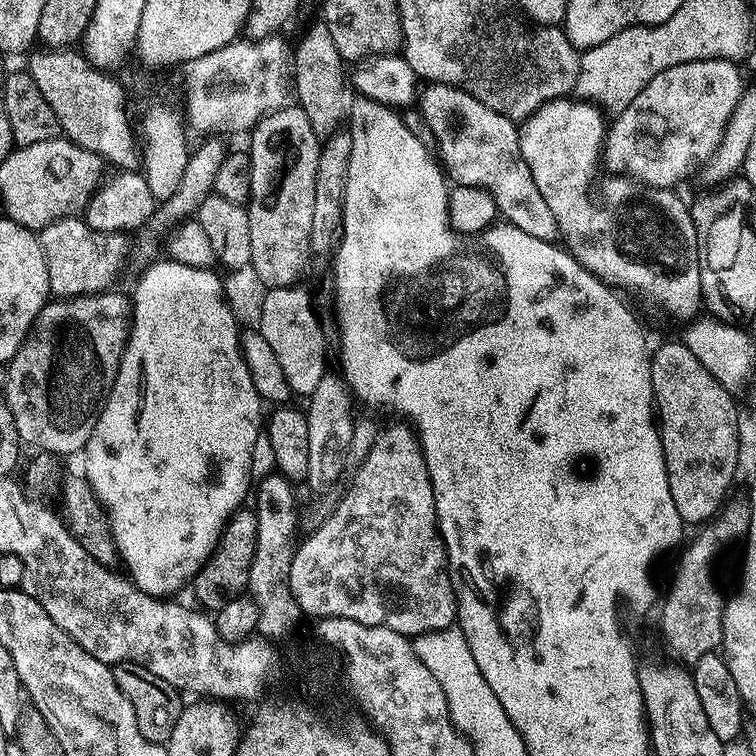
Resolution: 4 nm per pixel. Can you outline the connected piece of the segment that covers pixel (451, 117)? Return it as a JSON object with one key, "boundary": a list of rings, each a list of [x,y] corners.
{"boundary":[[[429,83],[425,88],[428,89],[418,96],[418,111],[434,134],[435,149],[440,150],[438,160],[447,179],[453,185],[485,188],[494,198],[497,213],[507,223],[534,238],[555,241],[558,233],[554,213],[534,183],[526,158],[522,158],[520,129],[514,121],[452,84]]]}

